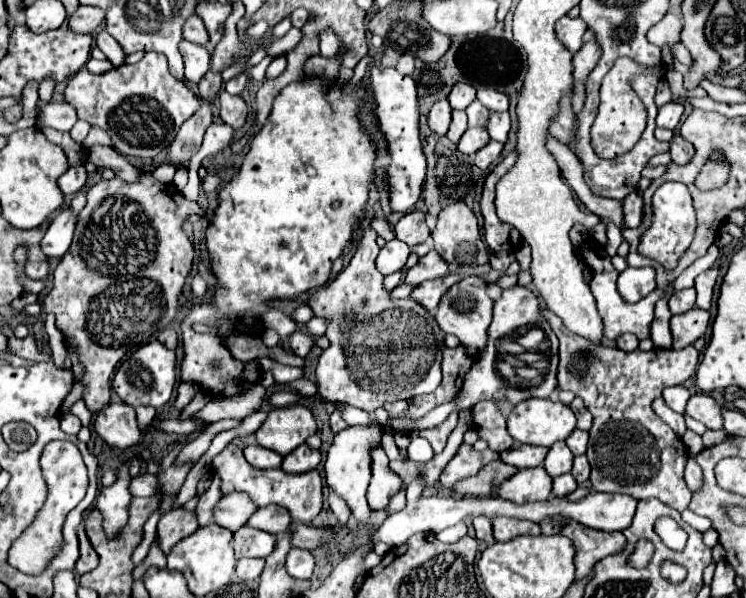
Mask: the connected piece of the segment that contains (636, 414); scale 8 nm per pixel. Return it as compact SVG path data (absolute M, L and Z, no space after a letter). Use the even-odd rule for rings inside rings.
M542 309L542 315L560 339L558 389L572 391L594 415L586 453L592 465L592 487L606 493L624 493L638 501L654 497L682 513L692 499L684 483L688 453L674 431L652 411L652 401L662 395L664 387L686 383L694 375L700 351L690 345L680 351L636 349L626 353L574 335L548 309Z

